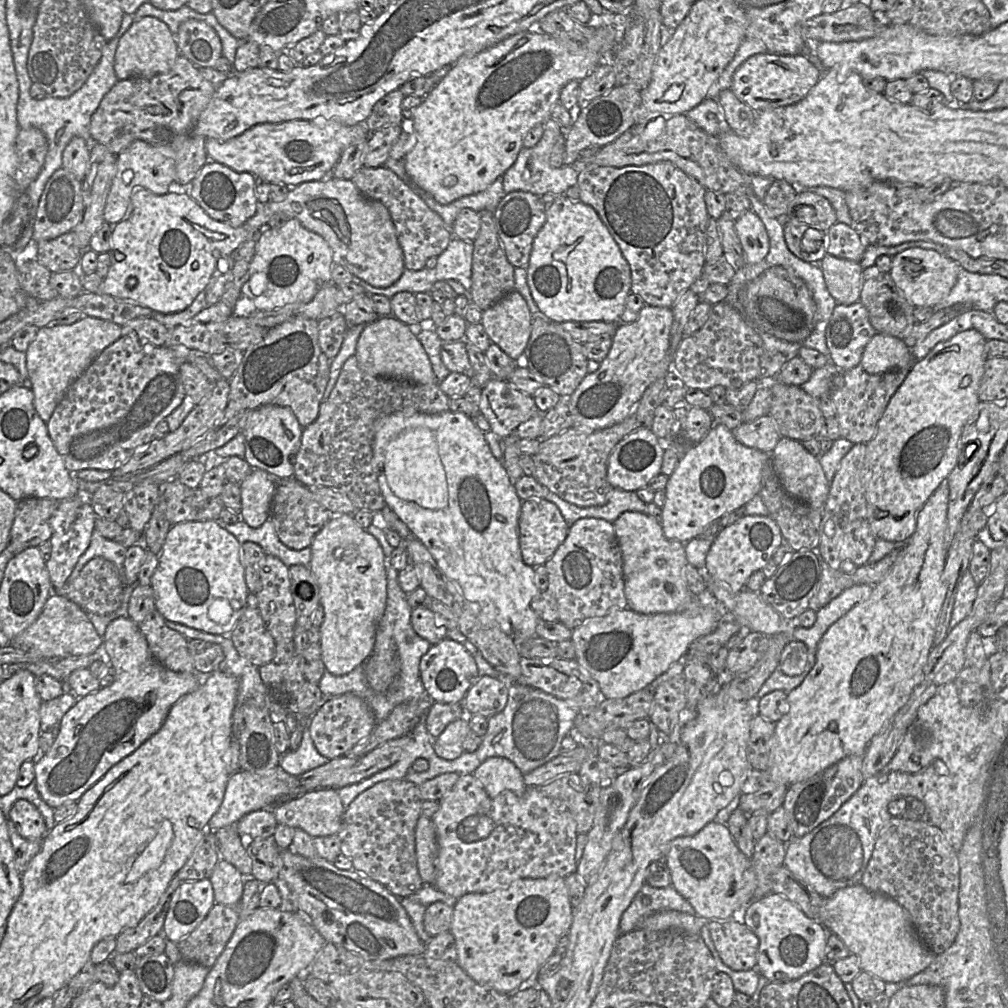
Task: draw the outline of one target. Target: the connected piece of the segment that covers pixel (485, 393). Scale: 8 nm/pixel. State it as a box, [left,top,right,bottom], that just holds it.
[479,377,539,438]

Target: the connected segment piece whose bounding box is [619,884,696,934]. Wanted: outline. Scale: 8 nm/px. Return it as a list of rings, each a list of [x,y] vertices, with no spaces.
[[[648,884],[641,887],[621,916],[620,934],[626,934],[638,929],[639,924],[646,917],[657,912],[672,910],[696,915],[690,902],[679,894],[673,886],[664,888],[667,888],[667,890],[662,891]]]

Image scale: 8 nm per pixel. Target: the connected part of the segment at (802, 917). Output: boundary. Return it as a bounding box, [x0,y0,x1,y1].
[745,892,829,983]

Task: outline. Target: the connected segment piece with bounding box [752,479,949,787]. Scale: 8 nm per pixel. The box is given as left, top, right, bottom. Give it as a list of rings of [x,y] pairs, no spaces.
[[[945,479],[920,510],[913,535],[907,541],[899,541],[906,543],[897,547],[896,561],[884,578],[873,586],[870,597],[855,605],[823,635],[814,667],[804,681],[787,695],[789,710],[776,723],[769,769],[752,771],[761,787],[768,782],[791,786],[810,779],[845,757],[863,755],[867,744],[906,704],[922,680],[948,590],[942,581],[948,551],[945,547],[948,501],[949,486]]]

